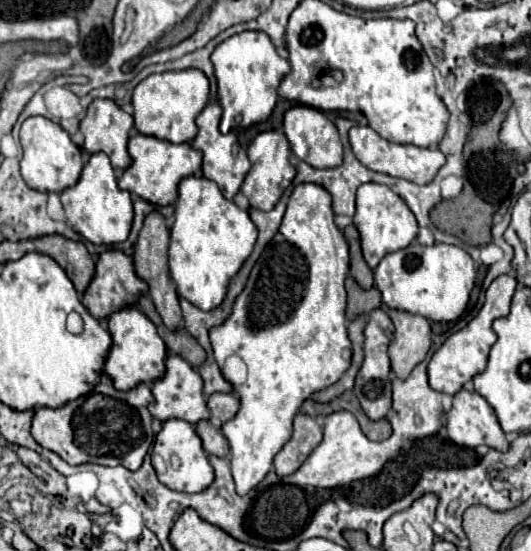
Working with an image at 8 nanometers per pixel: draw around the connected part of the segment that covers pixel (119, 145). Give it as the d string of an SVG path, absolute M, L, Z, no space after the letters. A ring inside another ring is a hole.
M95 99L85 119L79 125L83 133L83 151L85 153L107 153L115 169L127 169L131 157L127 153L127 139L133 127L133 117L121 111L115 101Z

